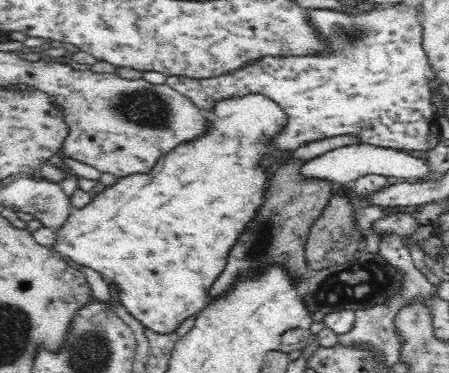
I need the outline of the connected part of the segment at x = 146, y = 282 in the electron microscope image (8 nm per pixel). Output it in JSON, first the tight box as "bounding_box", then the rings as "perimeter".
{"bounding_box":[53,94,285,335],"perimeter":[[[252,94],[221,100],[216,103],[213,108],[213,121],[208,131],[204,132],[200,138],[191,142],[181,144],[177,148],[168,152],[161,157],[157,165],[149,173],[134,173],[121,177],[121,180],[107,187],[105,192],[101,192],[89,206],[85,208],[75,209],[69,217],[67,224],[62,226],[57,232],[57,242],[53,248],[59,253],[69,264],[80,268],[91,268],[98,272],[103,280],[109,286],[113,286],[117,290],[120,303],[129,312],[133,314],[141,324],[145,324],[149,330],[157,332],[157,334],[170,335],[176,333],[176,330],[187,320],[195,318],[198,313],[204,311],[217,296],[209,294],[209,288],[213,286],[215,278],[225,270],[227,266],[227,254],[233,248],[233,244],[243,238],[245,231],[255,222],[259,221],[260,212],[266,205],[266,192],[271,186],[273,180],[274,159],[272,154],[275,154],[273,148],[269,148],[270,144],[265,144],[265,136],[273,137],[273,132],[277,132],[277,124],[281,124],[281,120],[285,120],[285,112],[281,112],[281,108],[277,108],[277,104],[273,104],[268,96],[262,94]]]}

